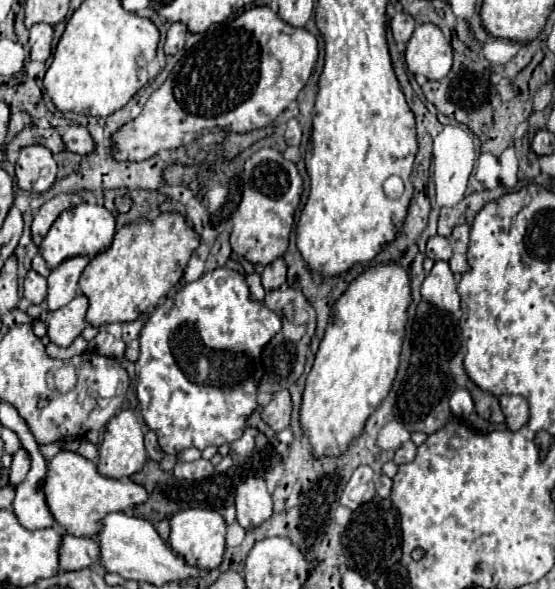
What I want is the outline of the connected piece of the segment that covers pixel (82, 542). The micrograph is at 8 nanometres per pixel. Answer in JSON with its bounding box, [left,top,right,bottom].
[60,535,100,571]

